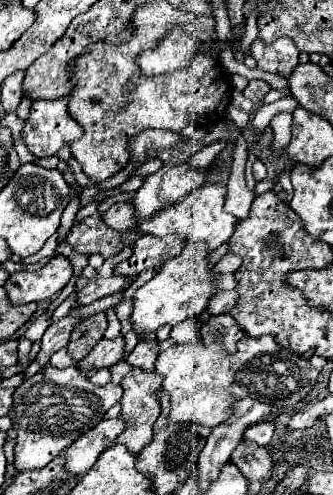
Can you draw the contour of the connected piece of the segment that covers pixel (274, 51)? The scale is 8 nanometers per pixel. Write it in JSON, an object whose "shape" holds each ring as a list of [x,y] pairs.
{"shape":[[[256,38],[250,46],[250,56],[258,62],[258,68],[264,72],[290,76],[298,64],[298,50],[292,38],[278,38],[272,44],[264,44]]]}

